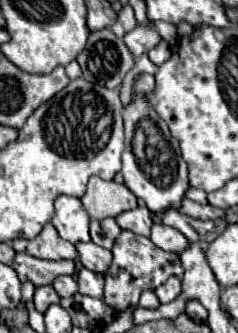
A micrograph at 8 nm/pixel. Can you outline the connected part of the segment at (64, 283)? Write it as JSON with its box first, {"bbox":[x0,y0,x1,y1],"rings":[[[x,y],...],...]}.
{"bbox":[52,276,78,298],"rings":[[[58,276],[52,284],[56,288],[56,292],[62,296],[62,298],[68,298],[68,296],[74,296],[78,292],[78,284],[72,276]]]}

